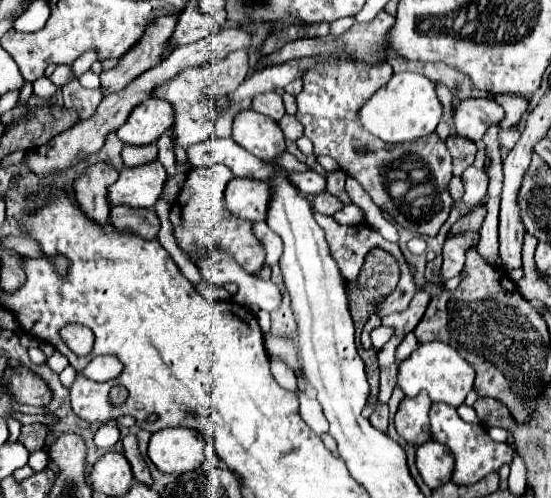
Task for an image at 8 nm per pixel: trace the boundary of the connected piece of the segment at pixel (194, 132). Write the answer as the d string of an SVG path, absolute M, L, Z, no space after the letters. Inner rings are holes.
M238 49L230 53L224 61L218 65L204 65L204 67L194 67L194 69L184 69L178 77L168 81L164 87L158 87L154 93L160 99L166 99L168 103L174 105L176 111L176 123L174 123L174 133L180 143L180 147L190 147L192 143L206 141L214 129L214 123L218 119L218 107L216 107L216 97L226 97L236 87L246 79L248 75L248 49ZM204 91L210 91L210 97L206 97Z

